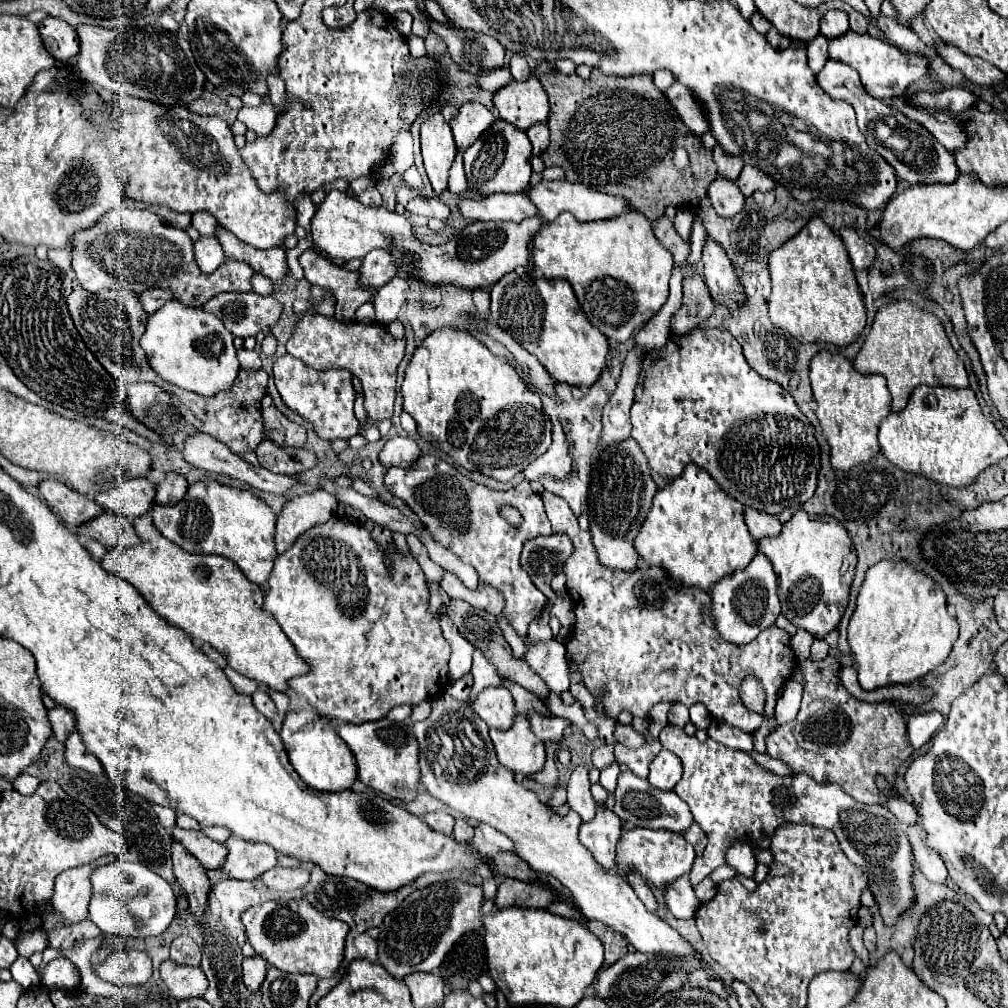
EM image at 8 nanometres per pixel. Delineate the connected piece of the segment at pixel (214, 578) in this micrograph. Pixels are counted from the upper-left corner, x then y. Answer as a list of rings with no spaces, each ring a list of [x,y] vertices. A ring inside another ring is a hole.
[[[148,515],[136,519],[136,533],[140,535],[140,545],[128,549],[114,547],[106,551],[100,565],[104,571],[134,585],[164,621],[186,631],[194,641],[212,645],[226,657],[232,669],[270,689],[286,691],[292,677],[308,673],[310,667],[296,655],[280,625],[262,611],[262,589],[244,579],[232,561],[182,551],[158,533]]]

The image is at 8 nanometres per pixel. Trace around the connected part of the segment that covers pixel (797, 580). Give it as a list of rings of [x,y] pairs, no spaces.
[[[796,511],[780,535],[758,541],[758,551],[770,559],[774,573],[778,573],[782,615],[816,639],[824,639],[834,631],[846,611],[856,569],[856,555],[846,529],[828,515],[816,517],[806,511]]]

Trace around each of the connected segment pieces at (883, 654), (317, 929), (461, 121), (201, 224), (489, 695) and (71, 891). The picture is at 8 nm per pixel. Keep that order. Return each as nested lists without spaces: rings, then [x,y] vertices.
[[[882,561],[870,567],[848,625],[848,645],[862,689],[920,681],[946,661],[956,639],[958,623],[946,613],[944,593],[932,579],[906,563]]]
[[[290,899],[286,903],[266,901],[242,913],[248,943],[268,965],[286,973],[310,973],[316,977],[332,977],[344,957],[346,923],[328,919],[304,899]]]
[[[466,103],[460,107],[458,117],[452,121],[452,131],[456,139],[458,151],[466,151],[484,131],[490,129],[490,123],[494,123],[494,117],[484,105],[480,103]]]
[[[206,211],[192,215],[192,227],[200,233],[200,237],[218,237],[218,221]]]
[[[490,687],[484,689],[472,709],[480,715],[480,719],[498,731],[506,731],[510,723],[514,723],[518,711],[514,707],[512,693],[506,687]]]
[[[86,863],[82,867],[64,871],[56,879],[54,887],[54,909],[62,913],[64,923],[84,921],[88,917],[90,903],[90,871],[94,871],[94,863]]]

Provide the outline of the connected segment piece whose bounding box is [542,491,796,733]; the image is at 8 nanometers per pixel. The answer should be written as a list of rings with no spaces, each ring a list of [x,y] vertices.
[[[544,491],[542,493],[546,515],[552,523],[552,529],[556,533],[566,533],[574,543],[574,553],[566,561],[564,573],[566,573],[566,589],[574,607],[576,621],[570,629],[570,637],[566,641],[566,653],[570,667],[580,673],[580,683],[592,693],[594,699],[602,699],[602,707],[608,717],[616,719],[622,711],[630,711],[632,717],[648,719],[650,711],[658,703],[684,703],[686,707],[694,703],[704,703],[712,717],[734,725],[742,729],[744,733],[752,733],[760,727],[762,715],[756,711],[750,711],[742,697],[740,697],[740,685],[744,677],[754,675],[762,687],[764,687],[764,713],[774,715],[778,693],[782,691],[784,683],[790,679],[796,661],[790,649],[790,637],[778,629],[776,625],[768,627],[748,645],[734,645],[718,637],[714,631],[714,621],[710,615],[712,601],[710,595],[704,591],[698,591],[694,587],[678,587],[676,581],[666,575],[666,571],[658,567],[648,567],[644,571],[612,571],[598,563],[596,549],[592,545],[592,535],[588,531],[582,531],[578,525],[576,515],[570,511],[568,503],[562,497],[556,497],[554,493]]]

